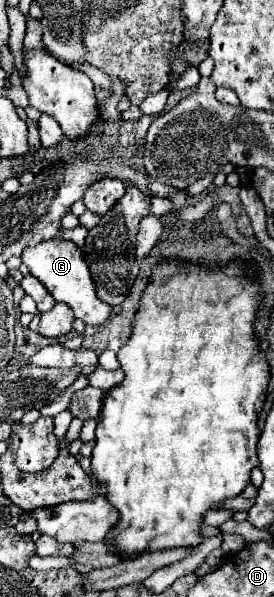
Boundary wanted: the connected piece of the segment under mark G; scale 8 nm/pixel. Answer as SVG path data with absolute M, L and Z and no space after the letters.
M55 237L49 241L41 241L37 245L27 245L21 259L29 267L31 275L35 275L57 301L69 305L73 309L75 317L79 317L83 323L101 325L109 317L111 307L97 297L95 285L91 281L89 269L83 259L83 251L73 241Z

